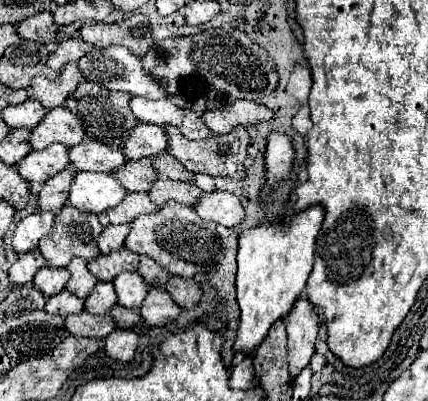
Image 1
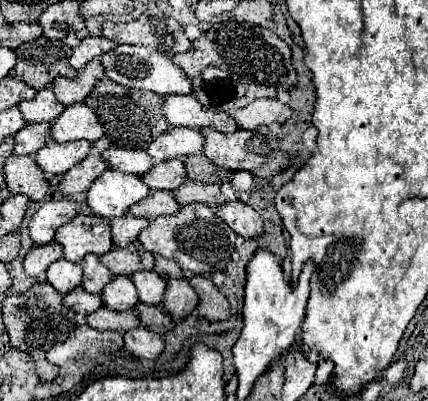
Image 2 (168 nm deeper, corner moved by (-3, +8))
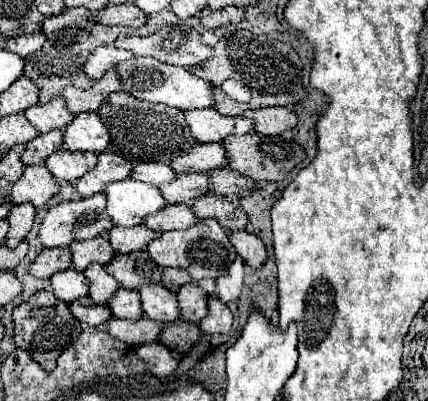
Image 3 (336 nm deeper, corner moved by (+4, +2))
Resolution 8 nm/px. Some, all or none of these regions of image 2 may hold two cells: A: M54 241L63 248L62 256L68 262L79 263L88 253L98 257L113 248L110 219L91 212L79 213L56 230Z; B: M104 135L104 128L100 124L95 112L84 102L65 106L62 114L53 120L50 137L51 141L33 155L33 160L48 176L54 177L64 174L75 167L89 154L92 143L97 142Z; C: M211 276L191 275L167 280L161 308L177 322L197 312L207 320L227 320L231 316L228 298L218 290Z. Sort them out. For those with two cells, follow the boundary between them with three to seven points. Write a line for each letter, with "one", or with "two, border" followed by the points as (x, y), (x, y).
A: one
B: two, border (51, 141), (61, 143), (63, 141), (85, 139), (91, 143)
C: two, border (188, 276), (187, 282), (198, 296), (196, 311)

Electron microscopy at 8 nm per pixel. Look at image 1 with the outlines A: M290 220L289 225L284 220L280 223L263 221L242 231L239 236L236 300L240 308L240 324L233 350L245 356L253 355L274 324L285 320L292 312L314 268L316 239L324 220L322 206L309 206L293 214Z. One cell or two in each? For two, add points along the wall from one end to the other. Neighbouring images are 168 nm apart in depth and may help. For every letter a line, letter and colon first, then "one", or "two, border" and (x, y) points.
A: one

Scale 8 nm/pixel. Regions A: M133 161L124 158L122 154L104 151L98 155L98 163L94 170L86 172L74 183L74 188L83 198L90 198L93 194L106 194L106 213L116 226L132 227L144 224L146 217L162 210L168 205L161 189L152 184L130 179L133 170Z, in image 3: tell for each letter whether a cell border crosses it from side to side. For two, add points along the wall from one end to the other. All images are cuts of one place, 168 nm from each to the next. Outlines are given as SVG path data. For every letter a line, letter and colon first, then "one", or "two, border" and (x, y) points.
A: two, border (129, 179), (113, 181), (104, 188), (104, 191)

